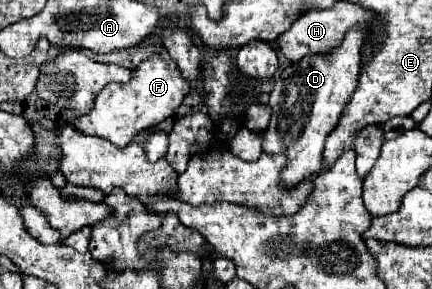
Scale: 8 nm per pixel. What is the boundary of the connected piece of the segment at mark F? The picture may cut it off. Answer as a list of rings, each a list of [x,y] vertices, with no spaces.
[[[154,56],[144,60],[136,70],[128,84],[108,84],[100,94],[96,106],[88,114],[74,112],[70,124],[82,134],[94,134],[100,138],[110,140],[114,146],[124,148],[128,142],[146,128],[156,126],[158,122],[166,120],[190,92],[190,86],[180,76],[174,60]]]

